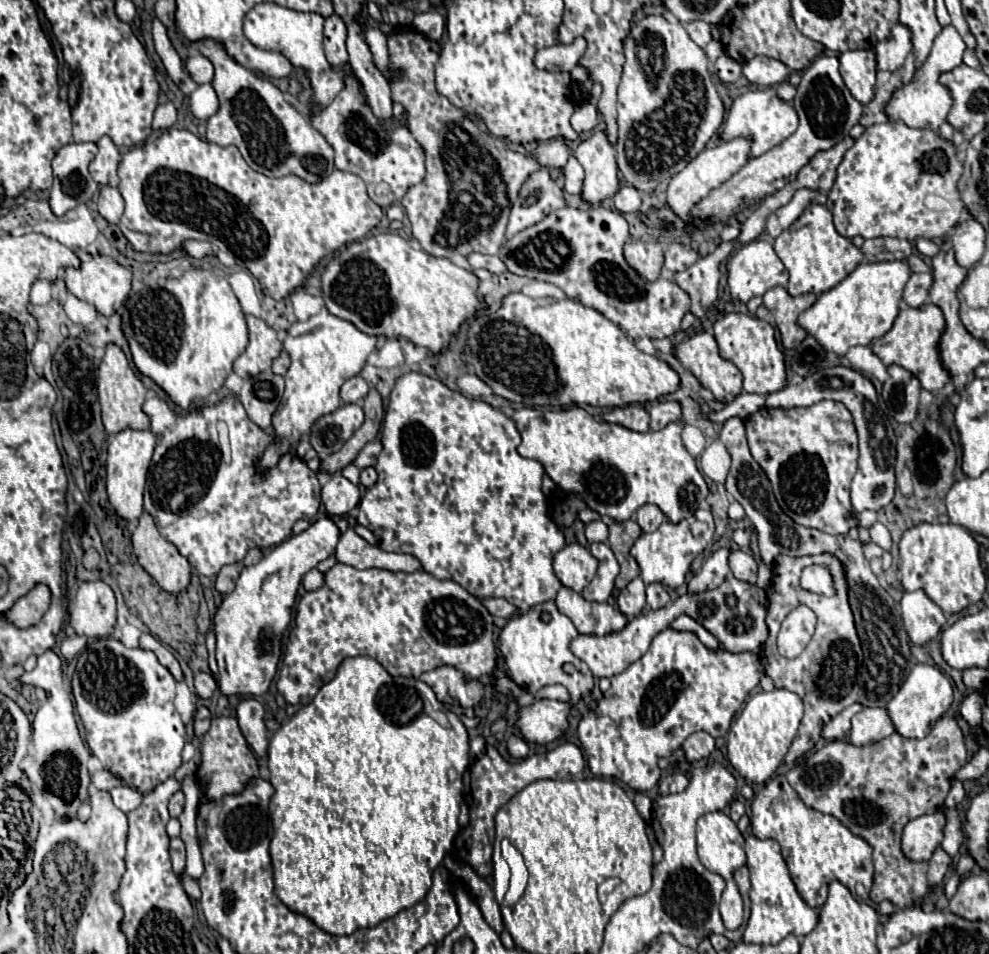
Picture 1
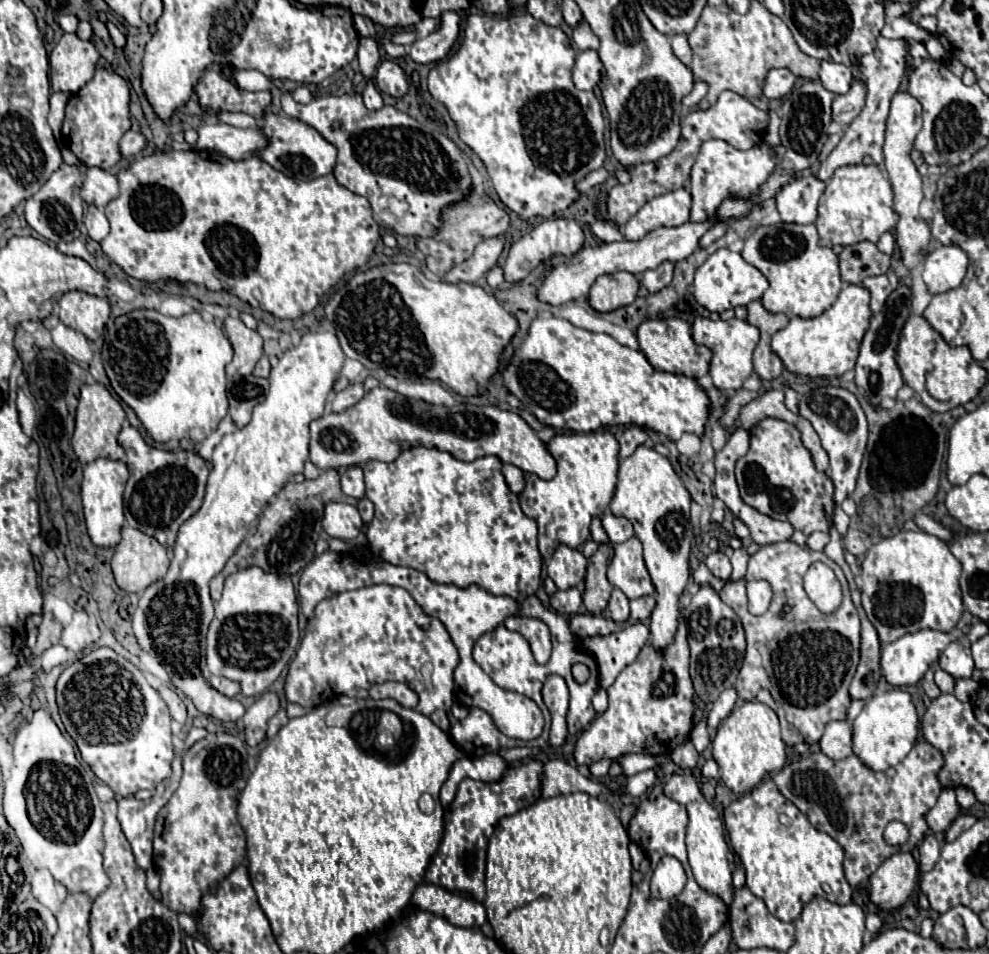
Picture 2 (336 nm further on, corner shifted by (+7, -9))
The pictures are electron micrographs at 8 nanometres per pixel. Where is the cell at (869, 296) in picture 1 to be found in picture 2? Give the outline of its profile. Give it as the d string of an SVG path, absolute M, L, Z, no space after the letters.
M847 285L831 309L813 319L791 317L789 325L773 335L771 351L783 361L785 369L795 375L805 377L841 377L845 371L855 367L855 357L859 353L859 345L851 345L851 341L861 341L867 331L871 317L869 309L869 293L861 285Z

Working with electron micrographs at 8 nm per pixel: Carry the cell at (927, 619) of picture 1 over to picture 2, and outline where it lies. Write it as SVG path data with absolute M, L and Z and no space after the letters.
M923 629L919 633L907 633L901 639L893 641L891 645L885 645L881 649L881 673L885 677L885 681L893 687L905 687L905 685L915 685L925 671L929 669L929 665L933 661L937 661L939 653L951 643L951 637L947 633L939 633L939 631L931 631L931 629Z

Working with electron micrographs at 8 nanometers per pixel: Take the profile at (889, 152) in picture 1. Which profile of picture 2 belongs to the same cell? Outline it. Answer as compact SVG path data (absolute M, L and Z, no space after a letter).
M851 165L851 167L839 167L833 175L833 179L827 183L827 189L823 191L821 199L819 199L819 215L815 219L815 227L819 231L819 243L825 247L833 247L833 245L853 245L859 241L873 241L877 243L877 239L885 233L885 231L893 231L895 229L895 221L899 217L895 217L893 211L893 191L891 191L891 183L887 181L887 177L881 173L881 169L877 169L877 165Z

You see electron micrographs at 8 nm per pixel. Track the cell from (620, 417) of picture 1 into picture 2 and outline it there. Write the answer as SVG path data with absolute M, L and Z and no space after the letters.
M609 431L561 433L547 443L547 451L557 463L557 475L545 481L533 473L525 473L525 489L519 493L523 513L537 521L539 551L545 561L551 559L557 545L579 547L591 537L591 519L605 513L615 493L619 443Z

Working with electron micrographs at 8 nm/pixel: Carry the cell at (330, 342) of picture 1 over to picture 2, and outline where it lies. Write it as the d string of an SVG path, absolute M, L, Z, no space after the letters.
M323 331L323 333L305 333L303 337L301 337L301 343L297 345L297 347L291 347L289 351L285 351L283 355L281 355L281 359L279 359L279 363L277 363L277 367L273 367L271 369L271 375L269 375L269 381L271 381L271 389L269 389L269 395L267 395L267 399L261 403L261 405L257 405L255 409L253 409L253 417L251 417L251 421L243 427L243 429L237 429L235 433L229 433L229 435L225 435L223 439L221 439L221 443L215 447L215 451L213 451L213 467L211 467L211 471L209 471L209 479L207 479L207 489L205 489L205 497L203 497L203 503L201 503L201 509L193 515L193 517L189 517L181 527L179 527L179 531L177 531L177 539L175 539L175 545L173 545L173 549L171 549L171 565L169 565L169 571L167 571L167 575L163 577L163 579L159 579L159 581L155 581L155 583L151 583L141 595L139 595L139 603L137 603L137 609L135 609L135 613L133 613L133 617L131 617L131 625L133 625L133 633L135 633L135 639L137 639L137 643L141 645L141 649L145 651L145 653L151 653L151 655L157 655L171 671L173 671L173 677L171 677L171 685L175 687L175 689L179 689L185 697L189 697L191 701L193 701L193 705L201 711L201 713L205 713L205 715L209 715L209 717L215 717L215 719L219 719L219 721L237 721L237 719L241 719L243 717L243 713L245 713L245 707L237 701L237 699L229 699L229 697L225 697L225 695L221 695L217 689L213 689L211 685L209 685L209 681L201 675L201 667L205 665L205 635L207 635L207 627L209 627L209 623L211 623L211 619L213 619L213 601L211 601L211 597L209 597L209 581L217 575L217 573L221 573L221 569L225 567L225 563L227 563L227 559L237 551L237 547L241 545L241 541L245 539L245 535L249 533L249 529L251 529L251 523L263 513L263 507L287 485L287 481L295 475L295 473L301 473L303 471L303 463L305 463L305 459L309 457L309 423L313 421L313 419L317 419L317 417L321 417L323 415L323 409L325 409L325 399L327 399L327 395L331 393L331 389L333 389L333 383L335 383L335 379L337 379L337 373L339 373L339 369L341 369L341 365L343 365L343 361L345 361L345 353L343 353L343 349L341 349L341 345L339 345L339 341L337 341L337 337L333 335L333 333L329 333L329 331Z

